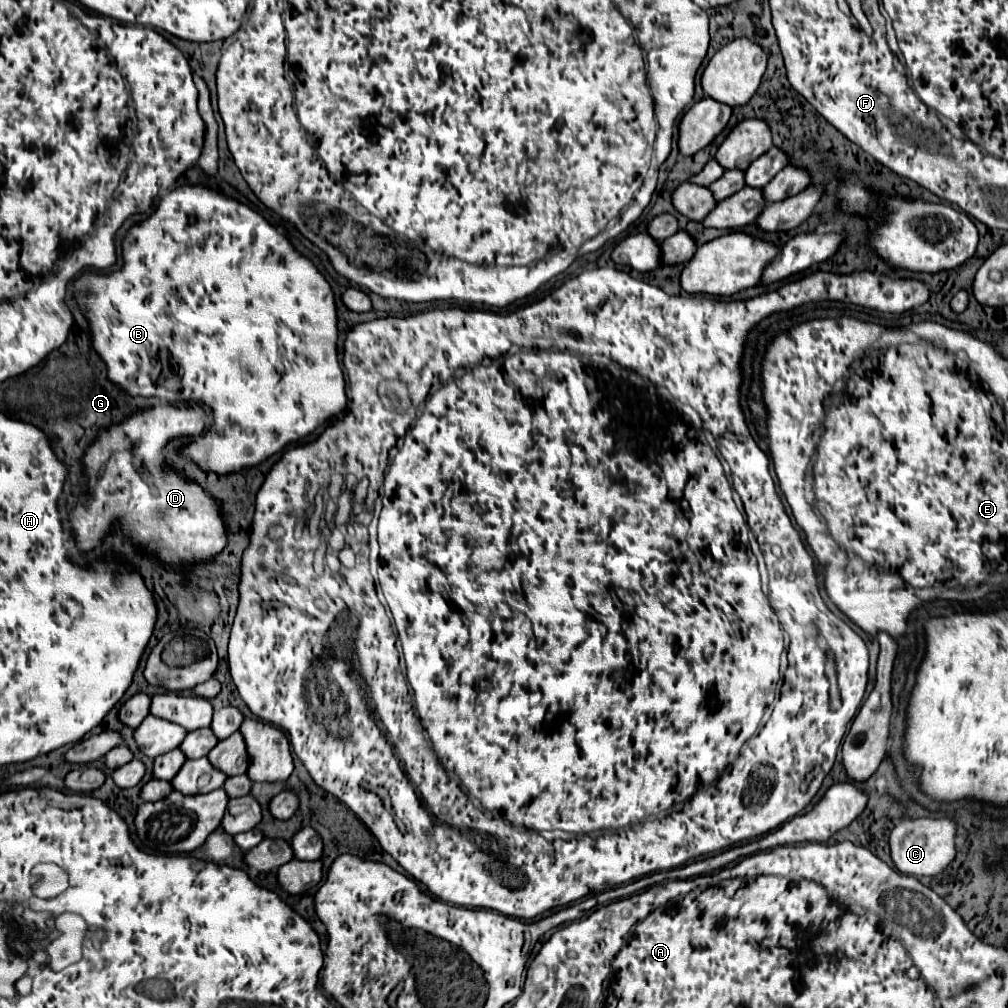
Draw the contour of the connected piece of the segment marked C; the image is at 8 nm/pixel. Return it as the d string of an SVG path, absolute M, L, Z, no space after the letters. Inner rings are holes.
M909 819L895 825L889 835L891 859L899 873L935 877L955 859L955 821L953 819Z

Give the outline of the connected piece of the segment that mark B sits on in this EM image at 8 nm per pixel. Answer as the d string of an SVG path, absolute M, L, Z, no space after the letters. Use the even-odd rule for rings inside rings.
M179 187L171 193L167 193L155 213L141 221L139 225L131 227L127 237L123 239L123 269L115 271L111 275L93 275L87 273L81 279L75 281L75 299L83 307L83 315L89 321L91 327L91 341L95 341L97 353L103 357L107 365L109 379L125 389L129 395L141 395L141 397L159 397L165 401L197 401L197 403L209 403L209 407L215 413L213 427L207 435L201 435L201 439L193 441L191 445L183 447L181 453L195 461L203 471L213 473L235 473L243 467L257 465L265 461L269 455L281 451L287 443L297 441L299 437L309 435L313 429L323 425L327 417L341 413L347 407L347 393L345 393L345 381L343 371L337 361L337 311L333 293L327 285L324 276L315 265L307 259L299 259L301 255L291 247L285 235L281 235L275 227L271 227L259 213L251 211L247 205L221 195L219 191L211 191L207 187ZM163 357L169 357L169 365L177 369L177 387L163 377Z

